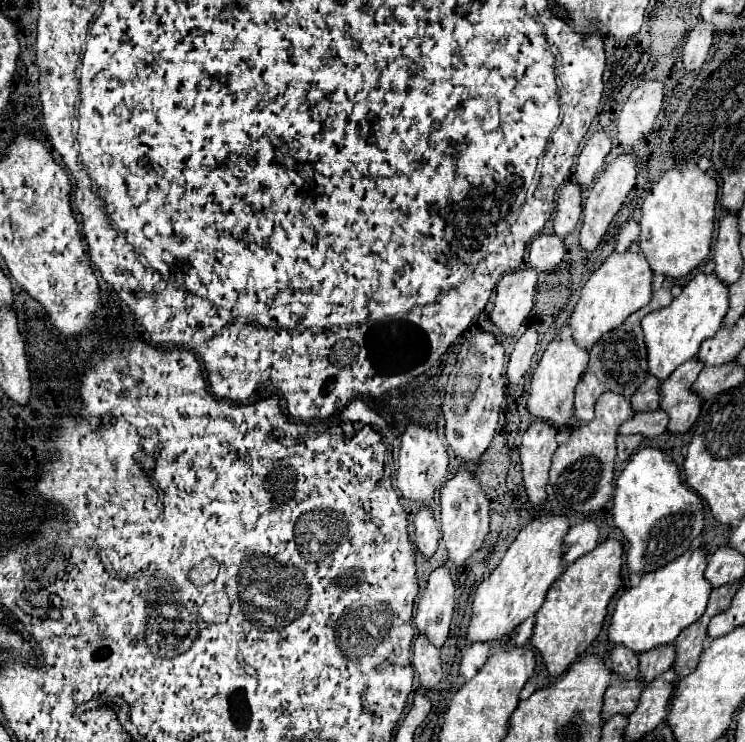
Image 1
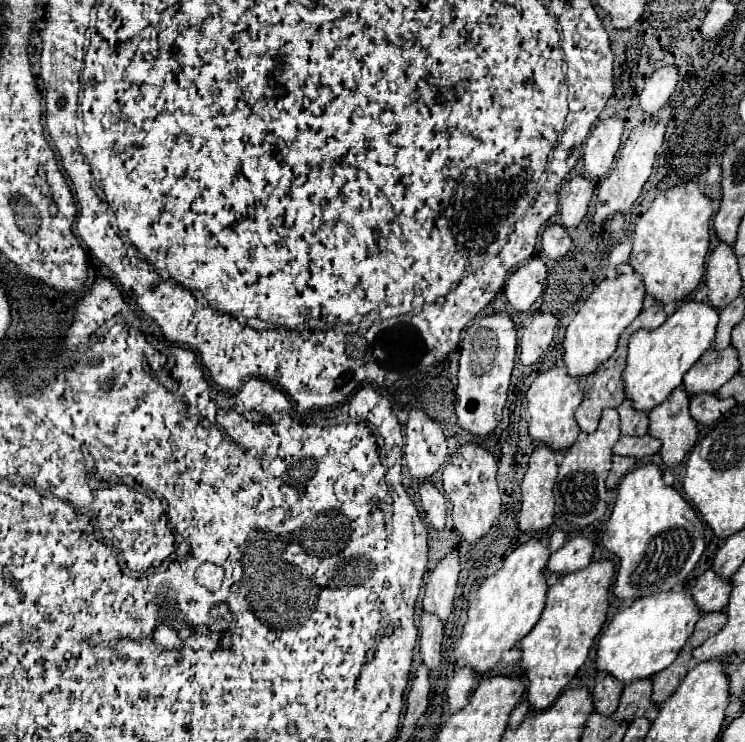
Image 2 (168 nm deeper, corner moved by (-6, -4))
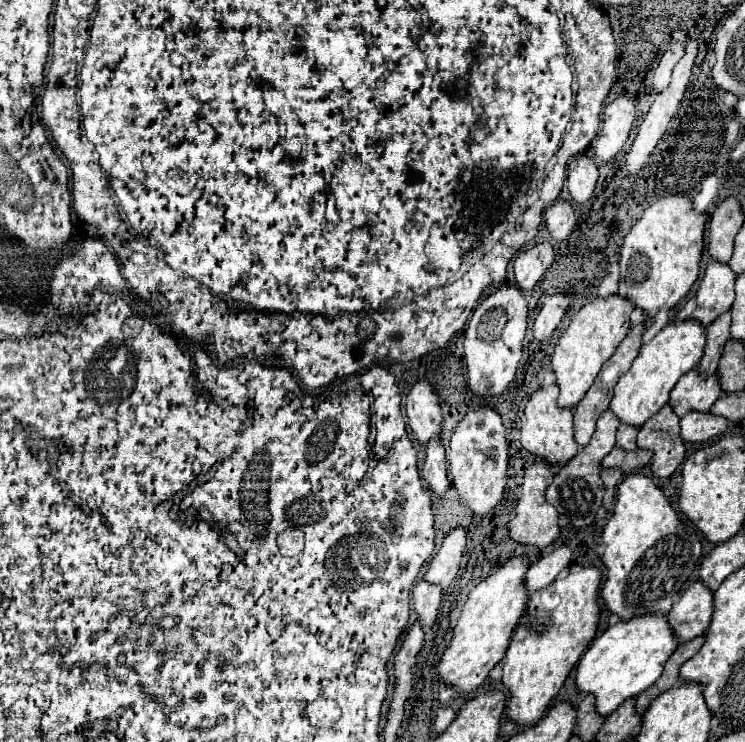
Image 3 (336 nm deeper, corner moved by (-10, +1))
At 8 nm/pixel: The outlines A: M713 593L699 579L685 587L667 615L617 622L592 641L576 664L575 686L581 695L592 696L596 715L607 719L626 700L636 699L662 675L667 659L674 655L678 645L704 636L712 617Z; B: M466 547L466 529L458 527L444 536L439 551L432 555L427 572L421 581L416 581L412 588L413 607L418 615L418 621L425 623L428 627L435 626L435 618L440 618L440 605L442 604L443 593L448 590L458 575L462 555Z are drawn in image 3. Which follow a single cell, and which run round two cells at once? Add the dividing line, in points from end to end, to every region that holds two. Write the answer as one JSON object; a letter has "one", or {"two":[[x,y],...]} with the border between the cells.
{"A":{"two":[[666,615],[666,622],[678,644]]},"B":{"two":[[423,577],[431,583],[437,584],[443,591]]}}

